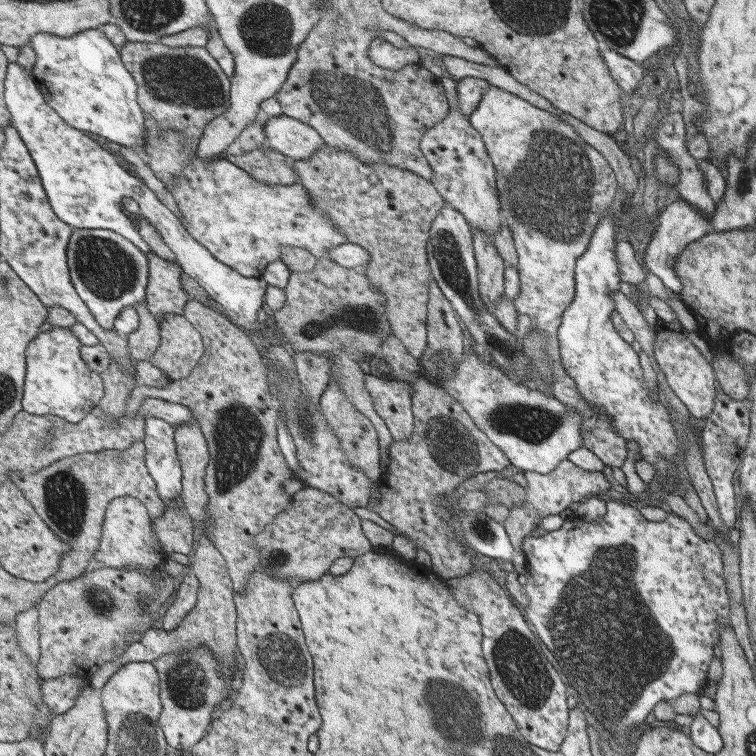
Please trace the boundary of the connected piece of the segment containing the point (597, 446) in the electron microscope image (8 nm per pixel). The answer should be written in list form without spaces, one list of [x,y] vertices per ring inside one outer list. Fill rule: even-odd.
[[[491,85],[487,91],[483,91],[479,105],[471,115],[468,115],[468,120],[477,132],[481,132],[481,136],[485,136],[485,146],[489,144],[487,152],[489,156],[494,156],[500,216],[512,234],[518,260],[515,269],[519,272],[521,280],[520,294],[514,298],[513,304],[517,314],[529,316],[531,326],[548,336],[548,340],[544,340],[543,350],[552,360],[551,396],[563,400],[573,412],[581,416],[580,437],[581,440],[585,440],[582,446],[590,450],[604,465],[620,467],[625,460],[625,441],[614,432],[608,416],[596,412],[589,406],[588,401],[576,390],[576,384],[567,376],[560,363],[556,330],[560,325],[563,311],[574,297],[575,261],[585,252],[601,217],[614,216],[613,208],[617,208],[617,196],[621,196],[621,185],[617,184],[617,177],[603,156],[585,144],[585,141],[573,132],[573,127],[569,123],[545,110],[535,108],[521,97],[514,96],[504,89]]]

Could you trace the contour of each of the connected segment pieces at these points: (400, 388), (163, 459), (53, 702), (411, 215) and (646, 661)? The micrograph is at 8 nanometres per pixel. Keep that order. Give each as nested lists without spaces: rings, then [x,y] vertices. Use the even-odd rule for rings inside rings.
[[[368,375],[365,388],[375,403],[376,413],[384,420],[393,438],[404,440],[414,432],[415,416],[411,408],[408,382],[379,379]]]
[[[148,416],[145,427],[146,463],[165,506],[179,499],[182,470],[174,443],[174,426],[168,421]]]
[[[58,676],[43,680],[45,704],[55,715],[69,712],[77,702],[85,683],[78,676]]]
[[[327,149],[307,160],[289,160],[289,165],[346,242],[368,252],[365,277],[383,295],[391,334],[419,359],[426,348],[428,284],[436,282],[427,261],[427,240],[432,221],[445,206],[435,184],[385,162],[361,161],[350,151]],[[361,166],[371,170],[368,180],[361,178]]]
[[[611,501],[605,502],[606,511],[600,520],[581,520],[580,517],[571,516],[567,522],[563,522],[559,529],[547,531],[543,535],[535,537],[525,536],[522,540],[522,554],[525,558],[525,578],[527,583],[521,586],[524,594],[529,598],[531,606],[535,606],[537,612],[537,622],[533,628],[537,630],[541,642],[553,652],[557,661],[557,666],[564,673],[569,686],[577,690],[581,696],[583,704],[591,712],[601,712],[605,716],[595,716],[607,730],[613,730],[613,736],[625,736],[627,728],[633,728],[635,724],[642,722],[659,701],[669,701],[677,699],[682,694],[701,695],[705,689],[705,680],[707,680],[707,666],[713,660],[713,652],[709,652],[720,640],[720,636],[715,636],[721,631],[721,627],[728,625],[729,605],[725,586],[723,586],[723,564],[721,564],[721,552],[715,542],[705,540],[697,536],[695,530],[689,524],[689,521],[683,520],[681,516],[668,515],[668,519],[663,522],[649,520],[649,516],[642,516],[637,511],[637,506],[619,504]]]

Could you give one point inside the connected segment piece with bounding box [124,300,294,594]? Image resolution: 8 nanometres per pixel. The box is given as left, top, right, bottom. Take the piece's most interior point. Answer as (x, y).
(227, 394)

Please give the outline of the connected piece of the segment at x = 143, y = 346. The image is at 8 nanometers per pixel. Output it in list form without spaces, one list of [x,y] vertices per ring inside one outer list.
[[[146,300],[137,303],[134,307],[140,313],[140,327],[128,335],[128,345],[132,359],[142,364],[147,363],[154,354],[160,341],[160,328],[158,327],[159,322],[149,312]]]

